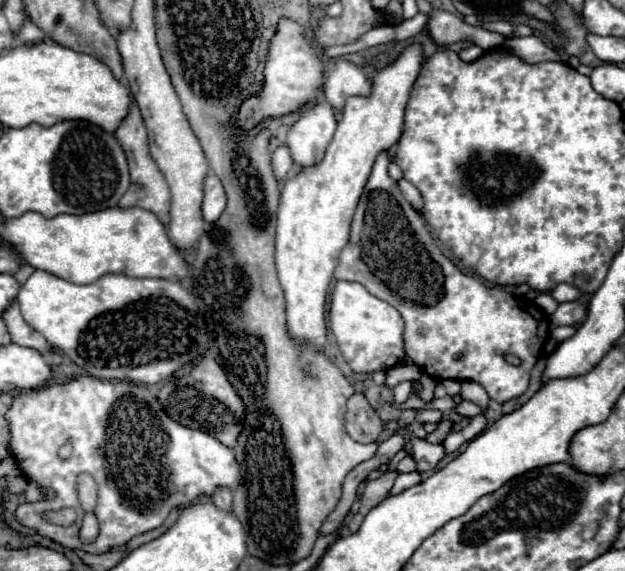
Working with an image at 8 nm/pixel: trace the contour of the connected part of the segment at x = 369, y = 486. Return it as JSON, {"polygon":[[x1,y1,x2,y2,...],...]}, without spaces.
{"polygon":[[389,471,389,473,383,473,379,479,365,481,363,501,361,501,363,513,367,513,369,509,373,509,375,505,379,505,387,497,387,493,393,487,393,481,395,481,398,475,399,473,397,471]]}

